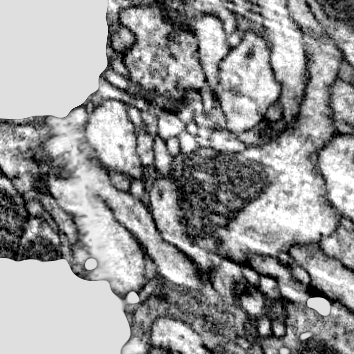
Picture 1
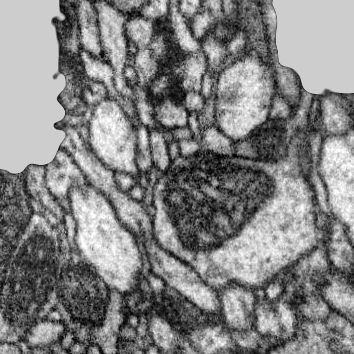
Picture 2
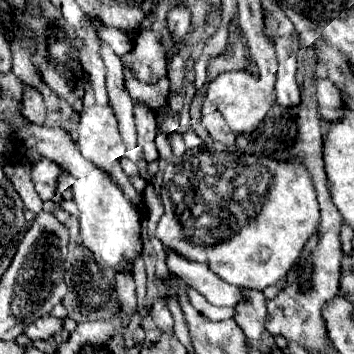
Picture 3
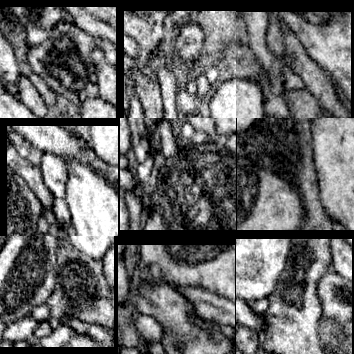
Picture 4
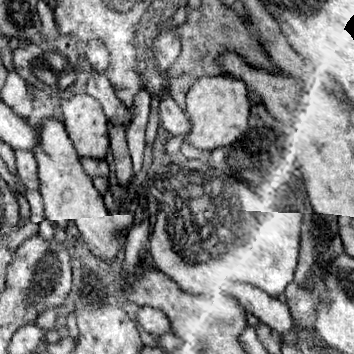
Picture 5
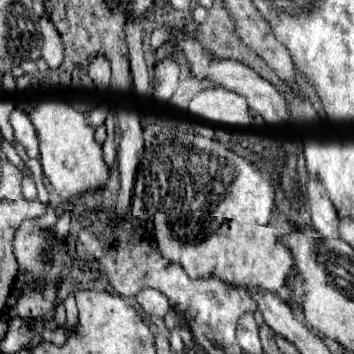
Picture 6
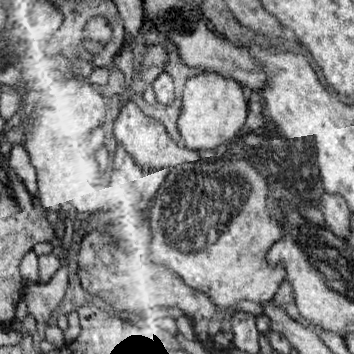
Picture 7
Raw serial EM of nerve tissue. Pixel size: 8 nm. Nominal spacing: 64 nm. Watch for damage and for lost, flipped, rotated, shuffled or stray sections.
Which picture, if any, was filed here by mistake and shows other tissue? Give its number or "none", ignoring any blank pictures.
none

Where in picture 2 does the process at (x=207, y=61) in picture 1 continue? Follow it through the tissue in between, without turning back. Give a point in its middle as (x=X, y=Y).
(x=215, y=50)

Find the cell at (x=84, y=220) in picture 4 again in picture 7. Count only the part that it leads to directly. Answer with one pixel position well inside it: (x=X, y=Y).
(x=70, y=190)

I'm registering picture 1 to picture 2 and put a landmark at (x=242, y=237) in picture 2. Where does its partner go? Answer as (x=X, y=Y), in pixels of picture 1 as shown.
(x=240, y=229)

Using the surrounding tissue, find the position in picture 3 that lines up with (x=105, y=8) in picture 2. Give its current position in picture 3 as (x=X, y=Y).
(x=97, y=15)

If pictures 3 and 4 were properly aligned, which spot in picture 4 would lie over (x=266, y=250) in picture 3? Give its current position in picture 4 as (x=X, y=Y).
(x=255, y=260)

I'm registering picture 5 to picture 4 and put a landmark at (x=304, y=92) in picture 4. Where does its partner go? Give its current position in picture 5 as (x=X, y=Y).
(x=295, y=88)

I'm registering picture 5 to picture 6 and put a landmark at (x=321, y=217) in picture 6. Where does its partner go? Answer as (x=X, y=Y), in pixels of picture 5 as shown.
(x=346, y=234)

